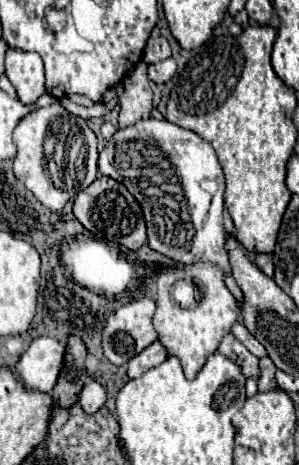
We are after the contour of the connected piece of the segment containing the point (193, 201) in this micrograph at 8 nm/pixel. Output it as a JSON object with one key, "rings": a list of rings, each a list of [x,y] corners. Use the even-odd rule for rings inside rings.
{"rings":[[[144,118],[114,132],[100,152],[98,172],[124,184],[138,200],[148,228],[148,246],[152,250],[180,264],[198,260],[214,264],[224,274],[228,290],[242,302],[242,292],[232,278],[228,252],[224,248],[224,170],[206,140],[168,120]]]}

